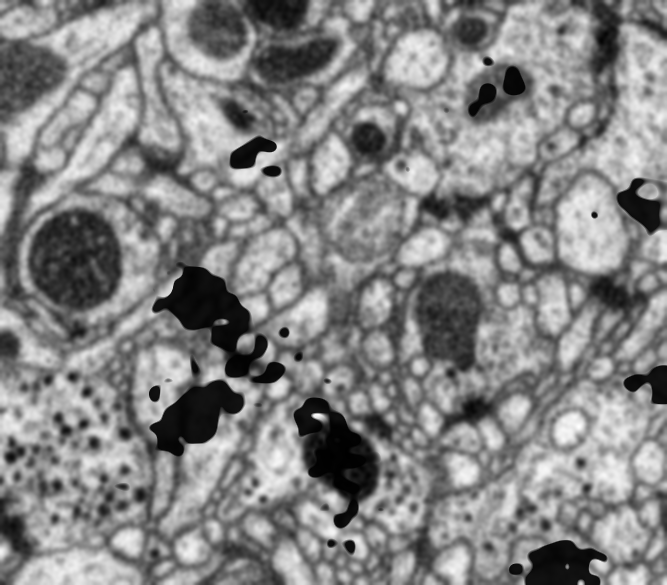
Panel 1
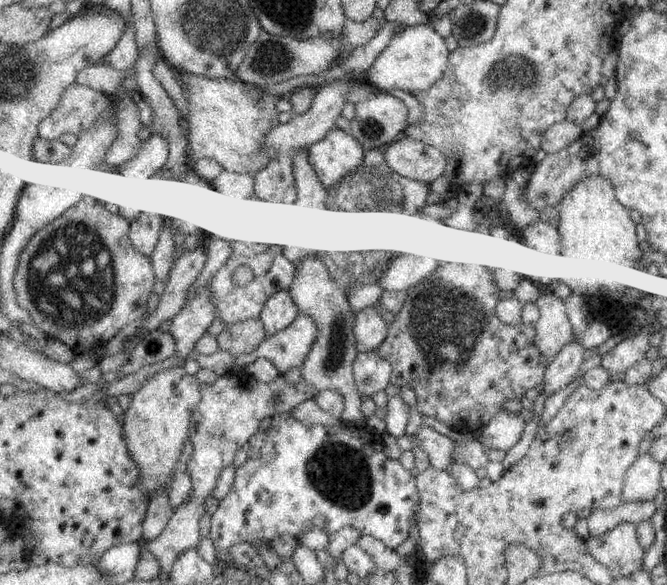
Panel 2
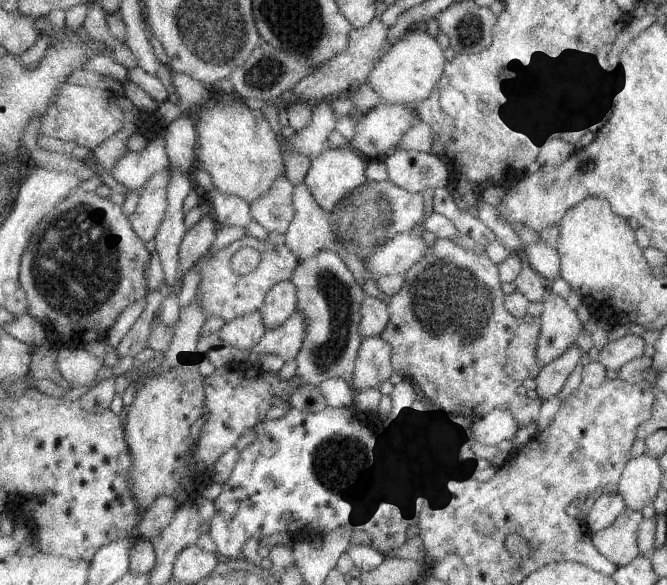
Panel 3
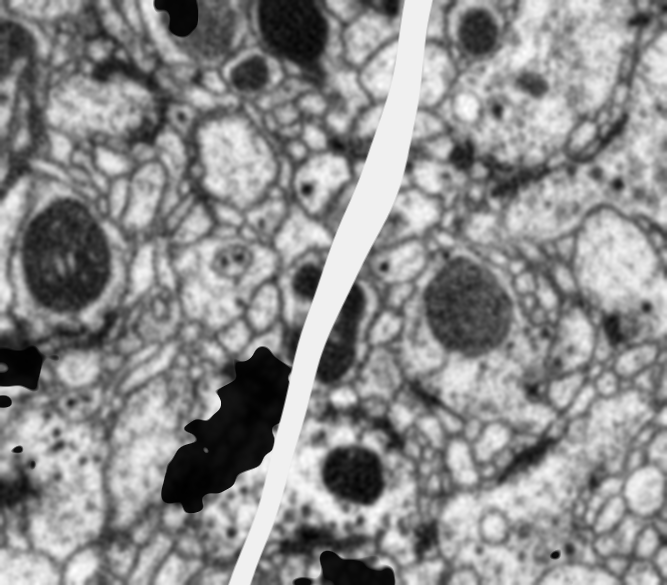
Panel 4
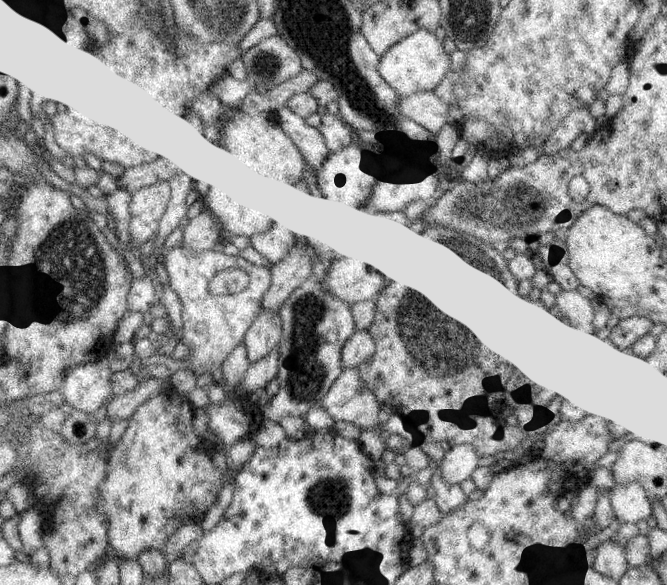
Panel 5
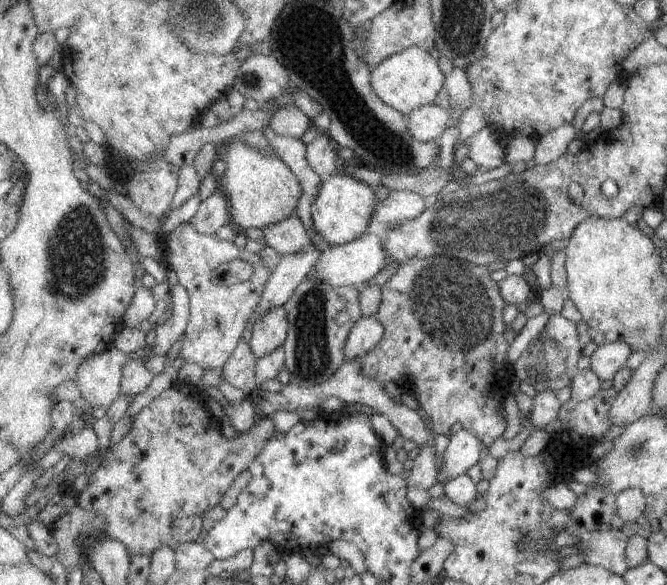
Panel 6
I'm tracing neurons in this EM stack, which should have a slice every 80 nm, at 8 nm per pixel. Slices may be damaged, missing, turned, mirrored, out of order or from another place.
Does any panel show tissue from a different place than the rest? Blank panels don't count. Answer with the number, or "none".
none

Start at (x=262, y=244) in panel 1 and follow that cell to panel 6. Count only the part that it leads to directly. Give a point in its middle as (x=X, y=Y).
(x=220, y=316)

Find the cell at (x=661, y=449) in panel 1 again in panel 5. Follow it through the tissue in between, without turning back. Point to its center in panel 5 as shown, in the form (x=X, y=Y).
(x=631, y=504)

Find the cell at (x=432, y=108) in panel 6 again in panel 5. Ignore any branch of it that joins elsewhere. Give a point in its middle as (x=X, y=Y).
(x=425, y=107)

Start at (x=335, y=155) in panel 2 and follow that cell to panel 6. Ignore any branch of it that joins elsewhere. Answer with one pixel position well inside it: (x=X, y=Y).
(x=343, y=213)

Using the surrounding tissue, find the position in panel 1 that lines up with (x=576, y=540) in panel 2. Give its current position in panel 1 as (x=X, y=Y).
(x=578, y=529)

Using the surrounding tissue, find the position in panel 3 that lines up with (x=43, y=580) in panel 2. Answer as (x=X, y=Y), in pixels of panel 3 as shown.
(x=46, y=568)

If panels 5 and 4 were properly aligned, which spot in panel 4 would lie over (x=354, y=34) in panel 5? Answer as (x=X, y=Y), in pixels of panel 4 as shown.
(x=336, y=43)

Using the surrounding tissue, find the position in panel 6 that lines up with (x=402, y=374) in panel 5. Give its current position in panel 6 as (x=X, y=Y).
(x=415, y=351)

